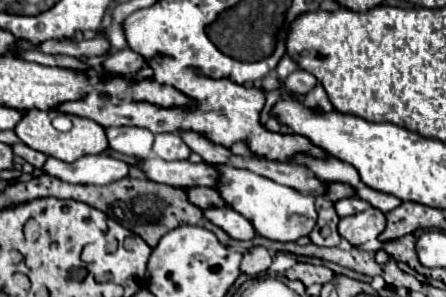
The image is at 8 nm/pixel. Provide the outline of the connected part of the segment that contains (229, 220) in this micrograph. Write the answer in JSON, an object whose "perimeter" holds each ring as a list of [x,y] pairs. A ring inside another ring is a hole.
{"perimeter":[[[230,206],[208,208],[208,210],[204,210],[204,214],[208,220],[212,220],[216,226],[220,226],[230,238],[252,240],[256,236],[254,224],[248,218],[244,218],[242,214],[238,214],[236,210],[232,210]]]}

